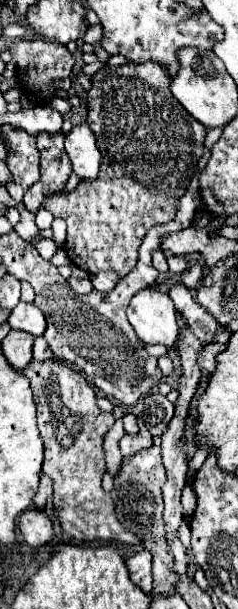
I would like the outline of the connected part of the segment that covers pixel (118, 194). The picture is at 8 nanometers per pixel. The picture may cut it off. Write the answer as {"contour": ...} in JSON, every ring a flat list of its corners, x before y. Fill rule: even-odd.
{"contour":[[148,61,148,63,142,63,142,65,136,65,136,63,124,63,124,65,118,65,118,67,110,67,110,65,104,65,100,71,96,71,92,75,92,89,90,89,90,95,88,95,88,125,90,129,94,131,96,135,96,141,98,141,98,147,102,149,102,165,100,165,100,173,94,181,80,181,78,187,70,193,58,193,58,195,52,195,48,199,44,199,44,209,50,211,54,217,62,217,68,225,68,233,66,233,66,255,68,259,80,267,82,271,86,273,98,273,98,271,106,271,106,269,112,269,116,271,120,277,126,277,130,273,130,269,136,265,138,261,138,247,142,245,142,239,144,235,148,233,150,227,154,225,162,225,162,223,168,223,174,219,174,213,178,209,178,201,182,199,182,195,186,193,186,187,192,179,192,175,196,173,198,169,198,159,202,157,204,153,204,137,206,137,206,127,204,125,198,125,198,121,194,121,194,117,190,117,190,113,186,113,186,109,182,109,182,105,178,105,178,101,174,101,174,95,170,91,170,81,172,77,154,61]]}

